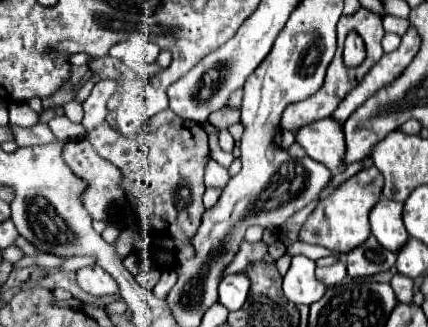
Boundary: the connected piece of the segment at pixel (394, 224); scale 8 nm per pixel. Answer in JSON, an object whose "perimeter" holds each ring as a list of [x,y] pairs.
{"perimeter":[[[382,197],[370,213],[372,235],[390,251],[398,251],[408,241],[408,231],[402,223],[402,203]]]}

